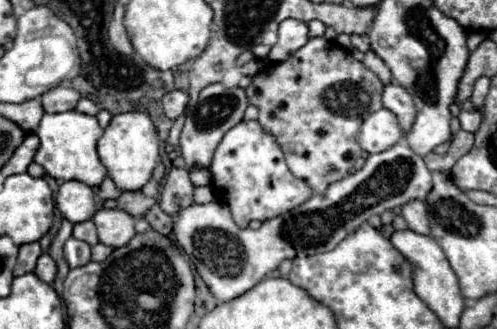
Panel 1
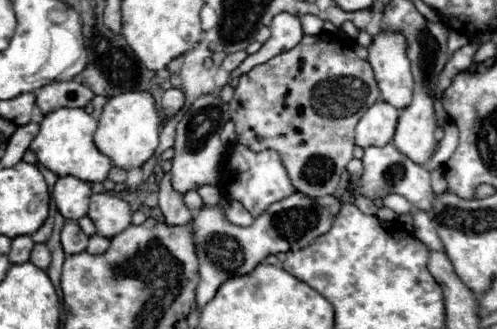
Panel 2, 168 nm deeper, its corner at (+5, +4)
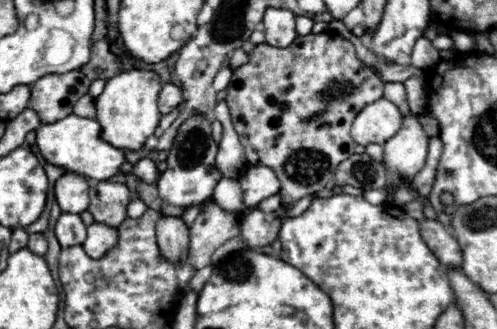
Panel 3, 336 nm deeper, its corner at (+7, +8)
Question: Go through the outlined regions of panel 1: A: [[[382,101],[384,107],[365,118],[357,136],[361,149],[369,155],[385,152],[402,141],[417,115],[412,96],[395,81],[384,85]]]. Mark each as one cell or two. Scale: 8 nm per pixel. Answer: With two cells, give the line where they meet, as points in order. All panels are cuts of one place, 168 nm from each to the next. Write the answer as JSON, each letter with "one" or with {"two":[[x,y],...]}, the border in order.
{"A":{"two":[[384,107],[396,117],[402,135]]}}

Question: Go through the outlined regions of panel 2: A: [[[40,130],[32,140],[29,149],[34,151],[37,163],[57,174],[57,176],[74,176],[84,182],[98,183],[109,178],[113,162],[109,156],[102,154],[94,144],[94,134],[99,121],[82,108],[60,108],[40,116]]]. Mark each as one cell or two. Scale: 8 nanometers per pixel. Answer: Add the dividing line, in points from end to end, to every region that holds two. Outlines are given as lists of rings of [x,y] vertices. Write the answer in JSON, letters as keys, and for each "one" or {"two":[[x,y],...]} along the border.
{"A":"one"}

